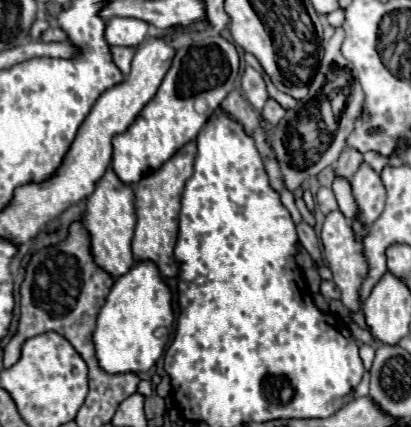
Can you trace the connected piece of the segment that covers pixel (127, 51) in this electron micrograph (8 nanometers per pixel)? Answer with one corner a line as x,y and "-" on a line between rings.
110,48
112,50
112,58
114,58
114,64
120,68
120,72
126,76
130,72
130,60
134,56
134,48

